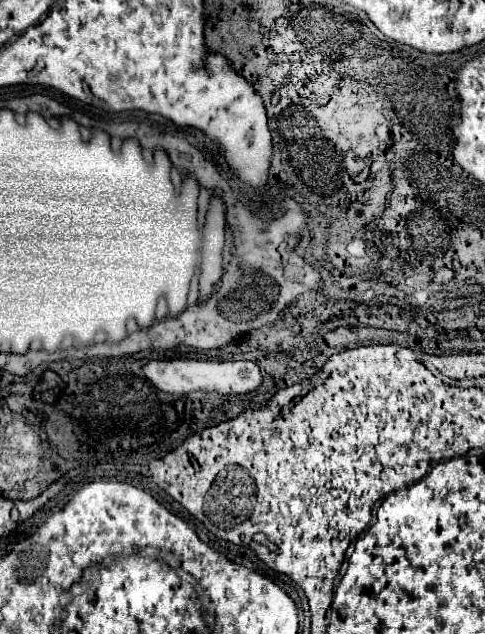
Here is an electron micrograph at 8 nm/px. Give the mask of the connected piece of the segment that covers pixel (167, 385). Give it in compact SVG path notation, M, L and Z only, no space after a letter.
M166 359L150 361L144 365L144 377L166 393L190 393L190 391L218 391L222 395L244 395L256 389L262 381L260 369L254 361L196 361L196 359Z

